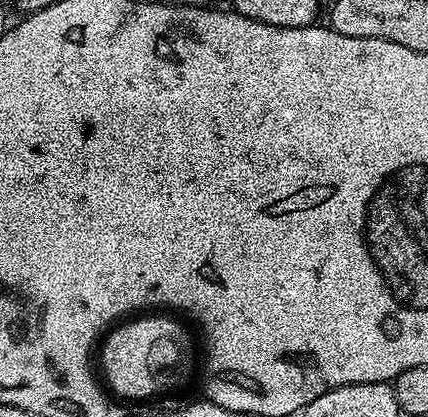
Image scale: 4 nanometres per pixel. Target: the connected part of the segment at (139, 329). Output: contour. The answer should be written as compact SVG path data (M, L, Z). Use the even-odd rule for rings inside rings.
M146 317L120 327L115 326L103 340L102 367L106 379L113 391L122 397L134 399L130 401L144 401L156 393L176 386L188 373L192 359L190 339L185 329L172 319L166 317Z

